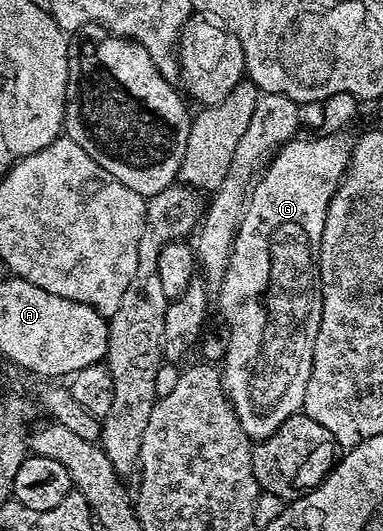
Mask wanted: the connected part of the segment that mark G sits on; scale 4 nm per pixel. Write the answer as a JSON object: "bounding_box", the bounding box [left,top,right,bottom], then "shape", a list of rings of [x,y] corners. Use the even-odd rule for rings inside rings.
{"bounding_box":[217,134,352,442],"shape":[[[319,134],[316,140],[302,140],[296,138],[282,145],[279,151],[271,157],[261,175],[256,179],[251,195],[247,198],[247,206],[243,209],[243,217],[239,223],[239,229],[233,242],[233,250],[229,258],[229,266],[225,270],[223,285],[217,290],[219,296],[219,308],[223,311],[222,319],[231,328],[229,334],[229,350],[227,357],[221,362],[221,375],[223,377],[223,389],[227,391],[227,397],[231,400],[233,410],[245,430],[245,434],[250,436],[252,441],[258,442],[269,438],[285,422],[285,418],[296,415],[302,409],[305,398],[305,386],[309,386],[309,374],[311,373],[311,359],[315,349],[315,339],[317,330],[321,322],[321,306],[323,305],[323,295],[319,292],[319,277],[317,275],[317,257],[319,255],[319,243],[321,234],[325,230],[325,216],[329,210],[329,202],[333,194],[339,189],[339,184],[343,180],[343,175],[347,173],[347,166],[351,162],[352,145],[347,144],[346,135],[324,135]]]}

